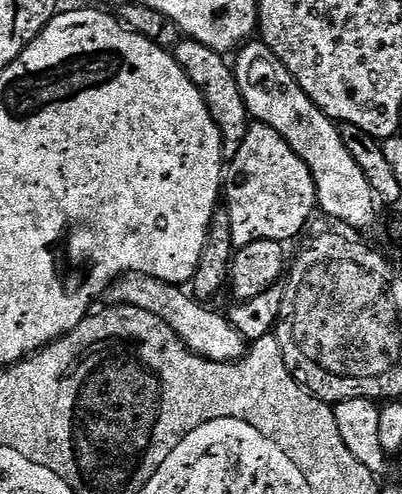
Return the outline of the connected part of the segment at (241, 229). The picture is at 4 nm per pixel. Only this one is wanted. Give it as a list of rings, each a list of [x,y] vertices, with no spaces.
[[[251,124],[248,135],[244,135],[244,143],[229,158],[228,172],[224,177],[224,201],[232,219],[235,246],[241,247],[257,241],[290,243],[309,223],[310,216],[316,213],[317,199],[316,187],[304,159],[300,159],[300,155],[296,155],[296,151],[292,151],[292,147],[288,147],[288,143],[284,143],[284,139],[272,131],[272,127]]]

